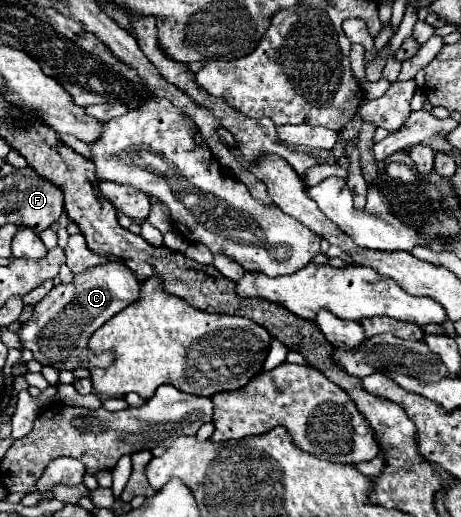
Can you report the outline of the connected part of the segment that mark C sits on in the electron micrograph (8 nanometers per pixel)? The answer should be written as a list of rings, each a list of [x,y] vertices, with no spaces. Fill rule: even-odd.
[[[110,261],[96,269],[88,269],[86,273],[74,275],[74,281],[68,285],[58,283],[34,307],[34,315],[18,331],[20,343],[24,349],[30,349],[34,353],[34,359],[38,363],[56,367],[58,371],[60,369],[74,371],[80,367],[82,369],[90,369],[90,367],[106,369],[114,361],[112,353],[104,353],[100,357],[92,355],[86,347],[88,339],[110,317],[120,313],[124,307],[132,305],[138,299],[138,293],[140,293],[140,281],[120,261]]]

